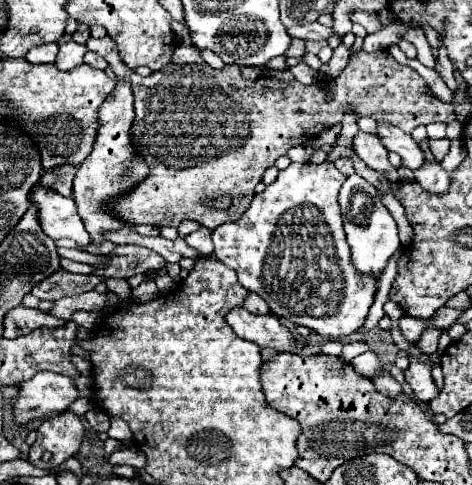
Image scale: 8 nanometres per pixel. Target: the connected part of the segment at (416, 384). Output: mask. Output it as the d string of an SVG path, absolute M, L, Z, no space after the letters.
M433 353L433 355L431 355L431 361L429 361L427 365L421 363L421 361L409 359L411 365L409 365L409 369L405 371L407 383L411 385L415 397L417 397L419 401L423 401L423 403L429 403L431 399L435 399L435 397L439 395L439 389L437 389L433 377L431 377L431 369L433 369L433 363L437 361L437 357L439 357L439 355Z

